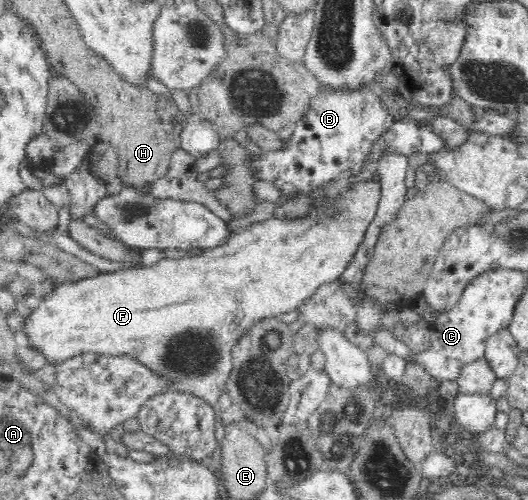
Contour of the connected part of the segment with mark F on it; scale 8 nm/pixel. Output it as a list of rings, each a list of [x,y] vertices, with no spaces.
[[[375,175],[373,180],[350,183],[337,202],[343,210],[339,219],[272,217],[249,225],[245,231],[234,233],[223,245],[197,256],[186,255],[178,260],[163,257],[149,267],[99,273],[92,278],[59,284],[53,294],[43,299],[25,318],[23,331],[31,347],[53,365],[81,352],[135,356],[145,366],[171,378],[174,391],[191,392],[209,402],[217,413],[215,437],[217,445],[221,445],[225,428],[219,398],[232,366],[233,344],[255,322],[289,313],[311,297],[318,285],[339,279],[376,214],[380,198],[377,179]]]

